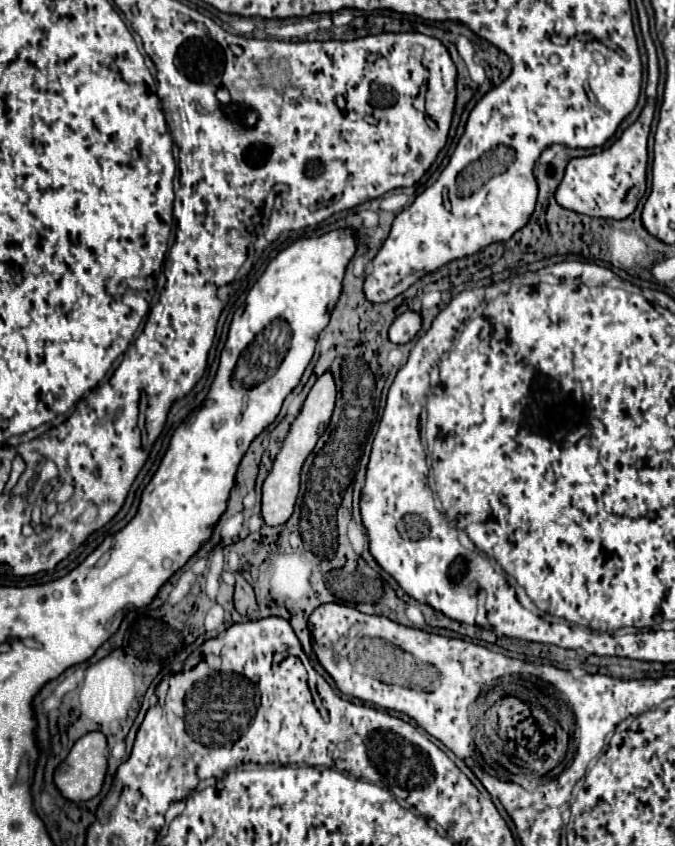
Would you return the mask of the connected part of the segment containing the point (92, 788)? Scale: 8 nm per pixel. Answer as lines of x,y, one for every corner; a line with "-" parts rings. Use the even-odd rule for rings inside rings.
87,733
73,745
67,759
55,771
55,785
59,787
61,795
69,801
89,801
101,793
105,775
107,775
107,737
103,733

